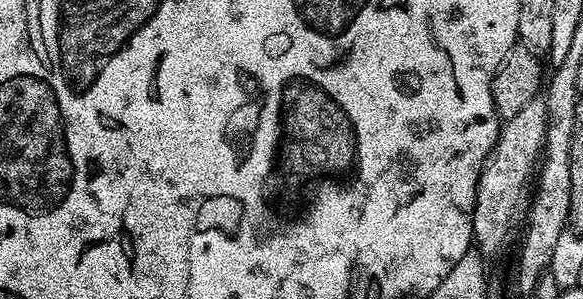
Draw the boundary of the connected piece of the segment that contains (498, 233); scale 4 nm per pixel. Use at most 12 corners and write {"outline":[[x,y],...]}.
{"outline":[[547,100],[500,126],[475,186],[479,255],[510,245],[541,159]]}

